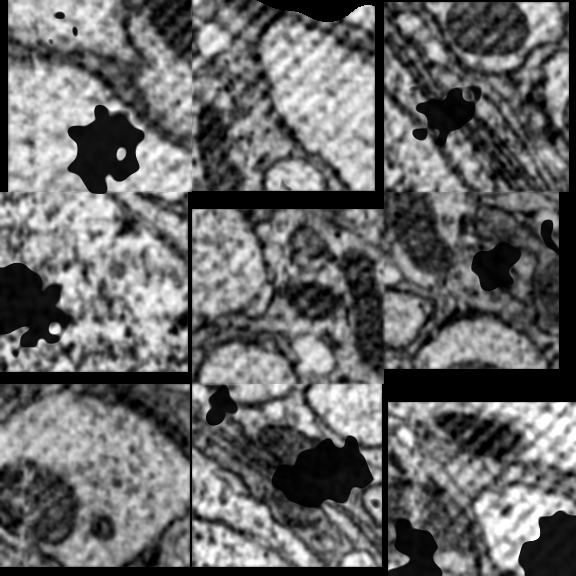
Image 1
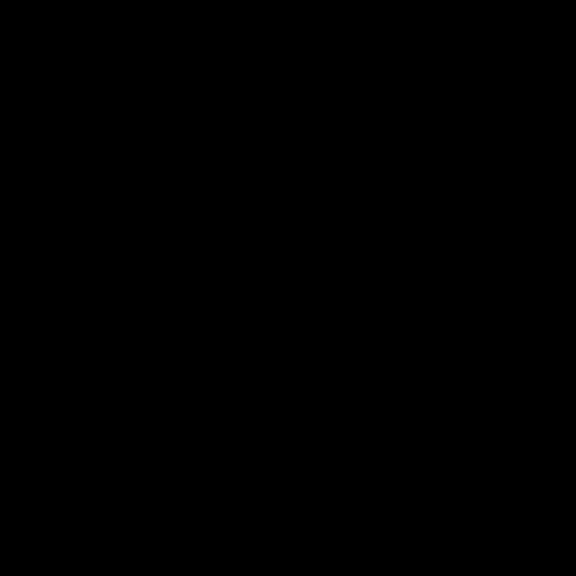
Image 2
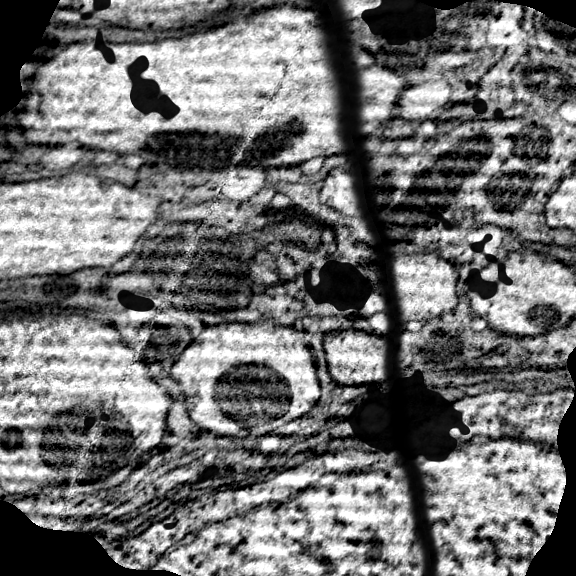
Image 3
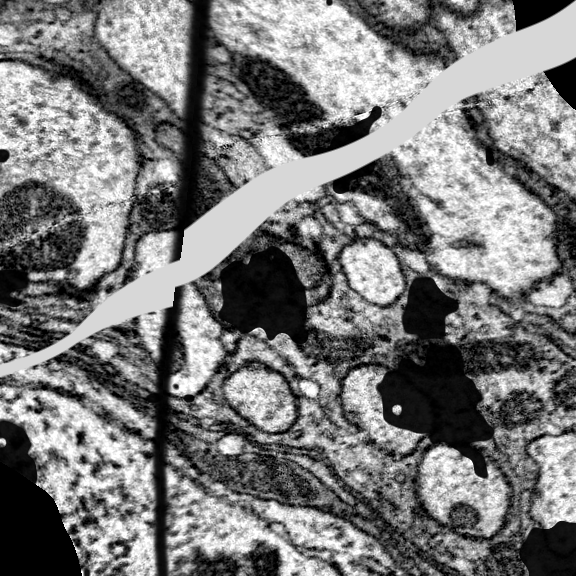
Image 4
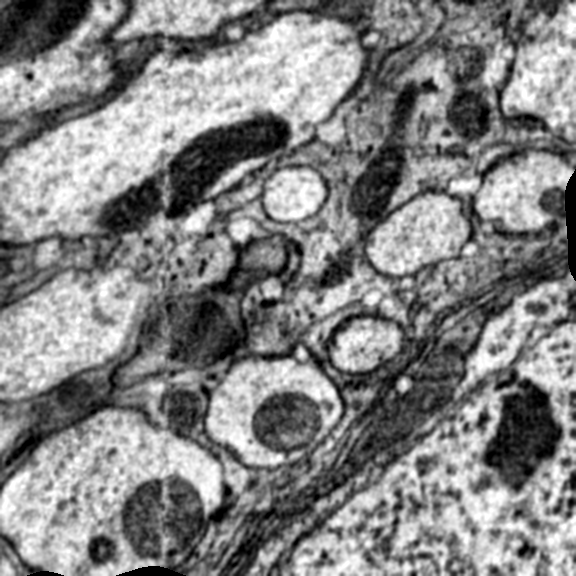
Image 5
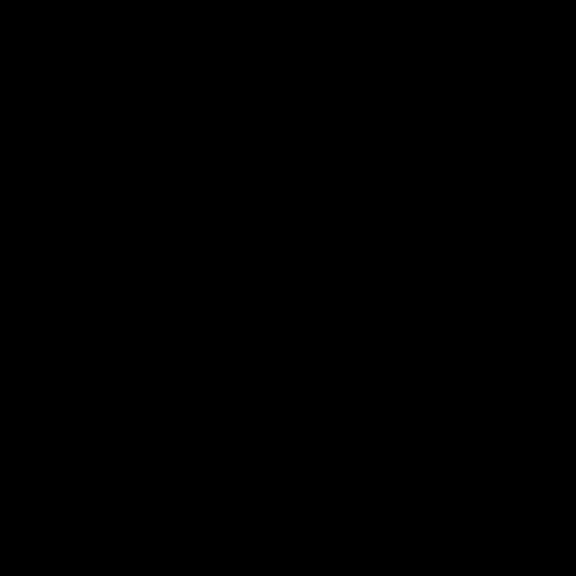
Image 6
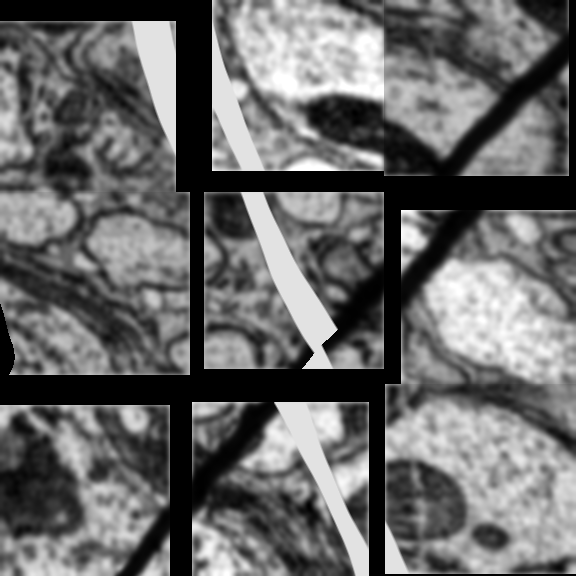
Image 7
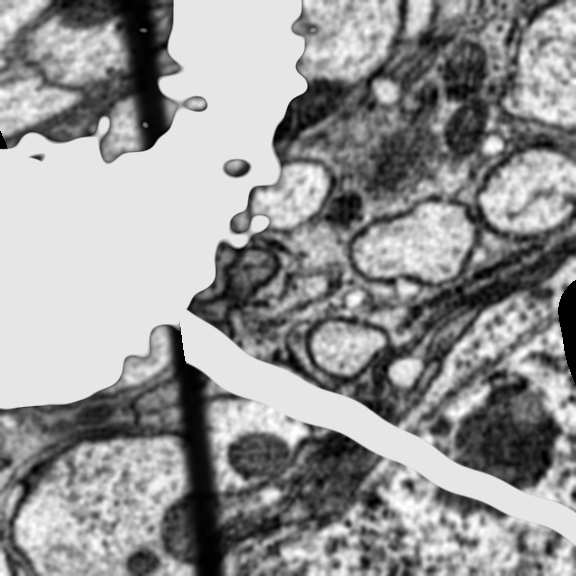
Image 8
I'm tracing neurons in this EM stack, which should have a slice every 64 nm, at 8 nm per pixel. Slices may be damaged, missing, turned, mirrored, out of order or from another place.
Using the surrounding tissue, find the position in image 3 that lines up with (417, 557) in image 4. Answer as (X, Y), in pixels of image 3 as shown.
(543, 377)

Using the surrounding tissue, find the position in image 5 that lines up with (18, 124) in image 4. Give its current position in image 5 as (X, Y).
(63, 501)

